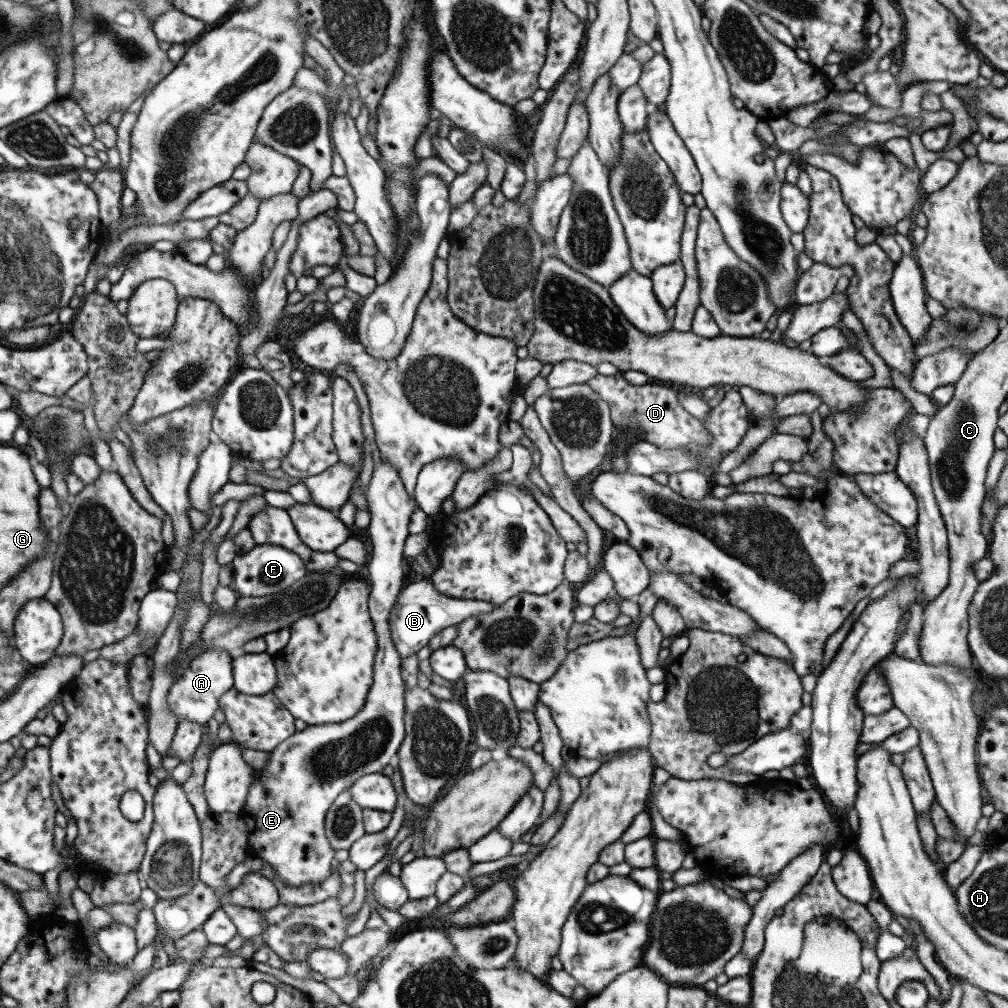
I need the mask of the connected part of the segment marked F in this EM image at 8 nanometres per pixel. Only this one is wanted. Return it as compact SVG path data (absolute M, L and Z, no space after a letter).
M274 543L254 544L253 548L243 556L234 557L232 562L233 592L236 597L261 597L285 591L307 573L304 563L293 552Z

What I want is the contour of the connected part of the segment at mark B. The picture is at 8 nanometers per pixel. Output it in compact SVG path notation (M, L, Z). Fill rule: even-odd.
M424 576L419 582L407 584L399 592L397 603L391 609L389 629L395 650L400 658L407 658L429 643L429 640L443 628L468 621L481 612L491 612L498 608L483 601L453 599L438 594L432 586L431 577Z

